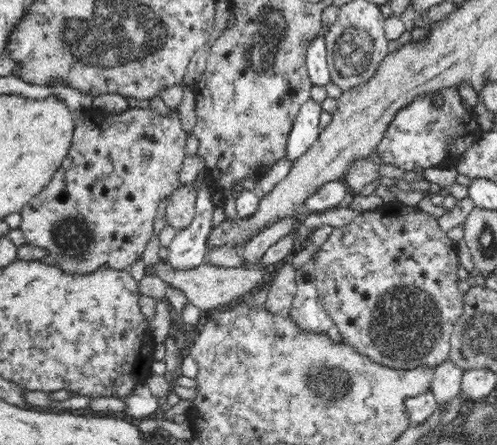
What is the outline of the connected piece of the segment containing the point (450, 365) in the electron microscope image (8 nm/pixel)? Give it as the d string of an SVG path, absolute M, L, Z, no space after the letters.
M449 358L434 368L430 389L436 397L437 404L452 401L461 391L464 372L461 366L456 366Z

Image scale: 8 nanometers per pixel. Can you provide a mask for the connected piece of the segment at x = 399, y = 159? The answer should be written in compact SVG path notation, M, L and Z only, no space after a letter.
M442 89L441 93L444 103L440 108L432 103L432 96L424 95L396 114L377 148L383 164L394 164L406 172L435 167L444 160L460 158L480 138L481 128L472 111L463 106L458 91Z

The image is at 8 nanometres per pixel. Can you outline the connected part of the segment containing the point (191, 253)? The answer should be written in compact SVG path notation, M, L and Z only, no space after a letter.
M207 188L199 194L196 214L190 226L177 231L168 248L166 262L178 270L196 268L206 262L206 238L213 227L213 211L216 209Z

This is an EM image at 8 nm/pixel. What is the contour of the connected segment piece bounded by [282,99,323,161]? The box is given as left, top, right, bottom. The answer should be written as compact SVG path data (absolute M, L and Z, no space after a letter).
M308 99L303 104L290 128L282 158L293 161L302 156L316 142L321 131L319 124L322 111L320 104L312 99Z

